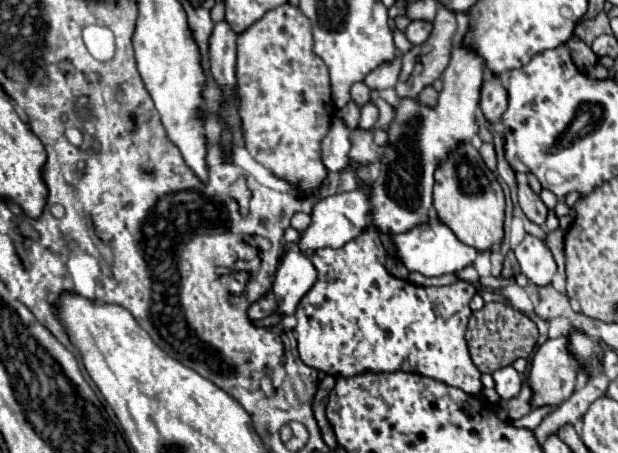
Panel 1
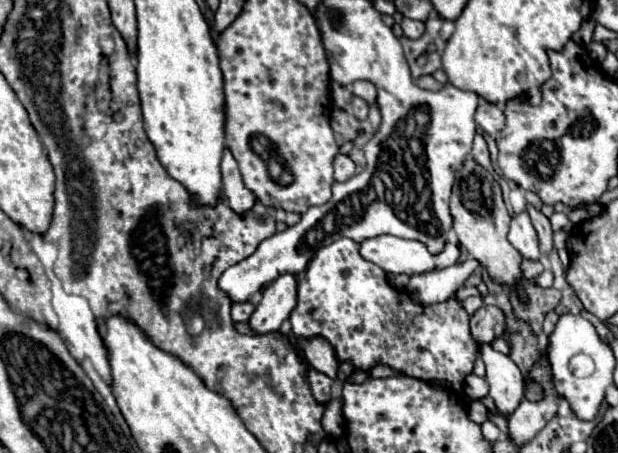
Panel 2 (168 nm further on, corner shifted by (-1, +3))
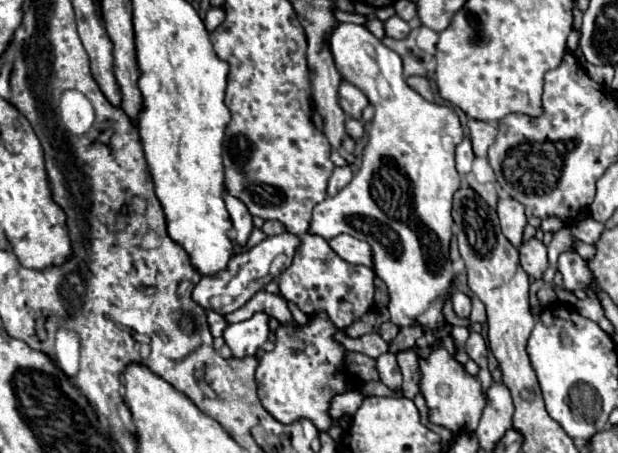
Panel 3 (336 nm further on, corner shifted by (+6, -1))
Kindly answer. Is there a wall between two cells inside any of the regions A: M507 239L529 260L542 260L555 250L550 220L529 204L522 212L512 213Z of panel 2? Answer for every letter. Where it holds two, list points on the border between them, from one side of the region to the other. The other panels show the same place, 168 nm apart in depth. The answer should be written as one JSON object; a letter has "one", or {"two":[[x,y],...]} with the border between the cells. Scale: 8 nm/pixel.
{"A":{"two":[[525,207],[536,233],[537,247],[543,255]]}}

